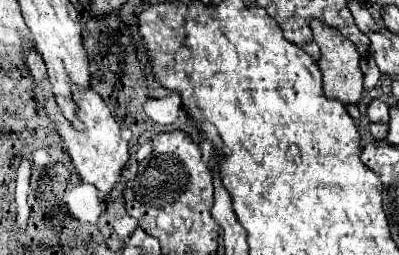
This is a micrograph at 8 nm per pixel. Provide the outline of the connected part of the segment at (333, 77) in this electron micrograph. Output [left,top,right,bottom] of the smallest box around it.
[309,18,363,104]

